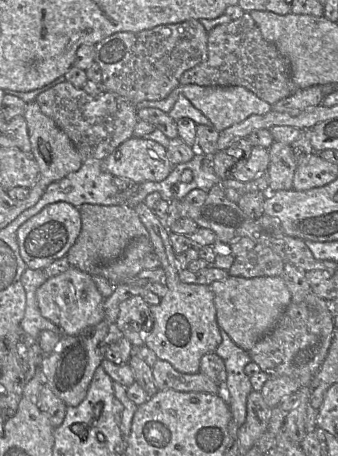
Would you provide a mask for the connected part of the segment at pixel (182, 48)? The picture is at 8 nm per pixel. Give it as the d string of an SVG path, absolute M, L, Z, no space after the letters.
M199 20L156 26L139 32L117 32L94 45L94 62L98 64L105 90L118 94L134 106L144 100L165 99L179 86L182 74L207 59L208 32Z

